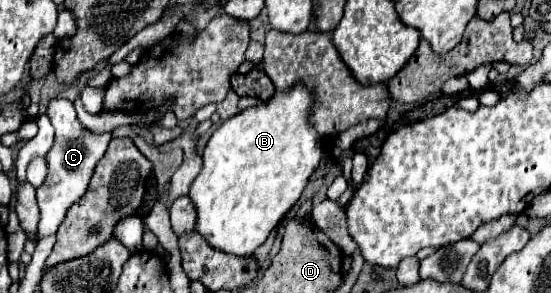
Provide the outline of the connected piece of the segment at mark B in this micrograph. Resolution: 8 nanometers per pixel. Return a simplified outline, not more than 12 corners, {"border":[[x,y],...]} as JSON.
{"border":[[296,84],[222,122],[190,184],[196,232],[250,256],[322,150]]}

